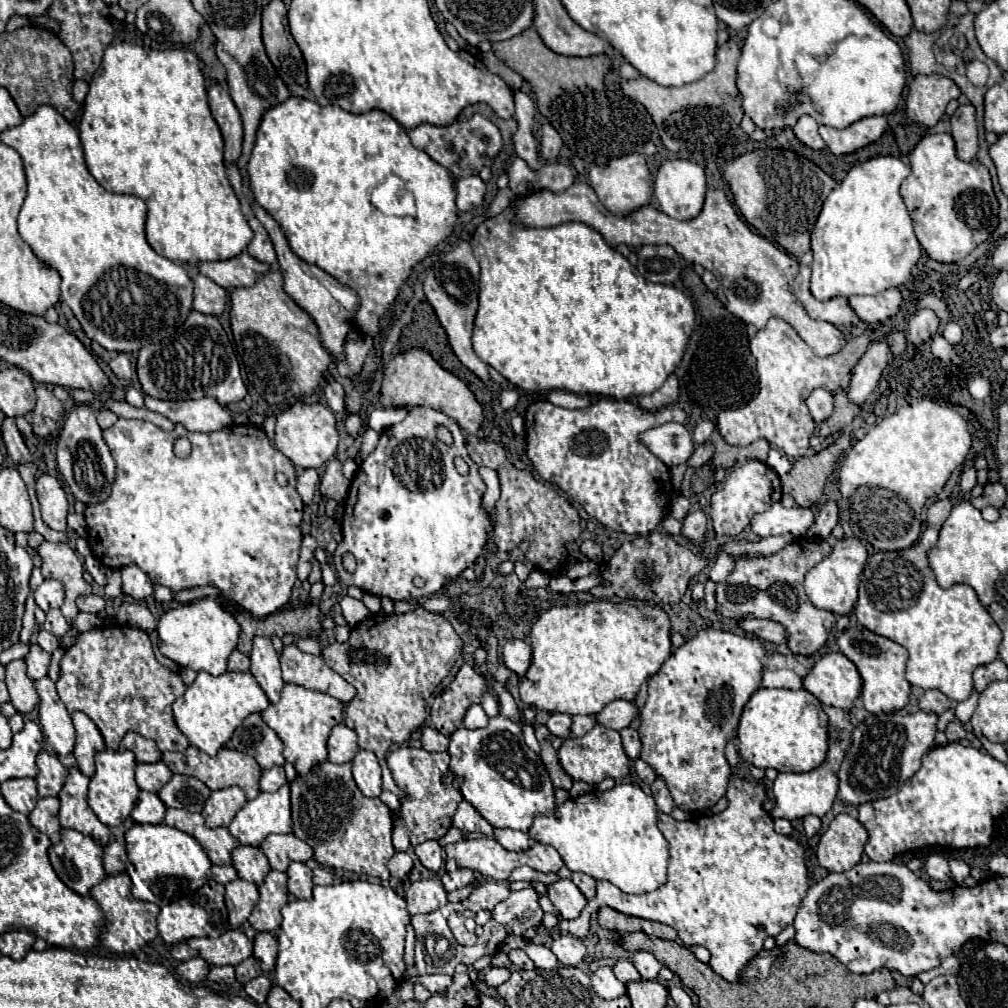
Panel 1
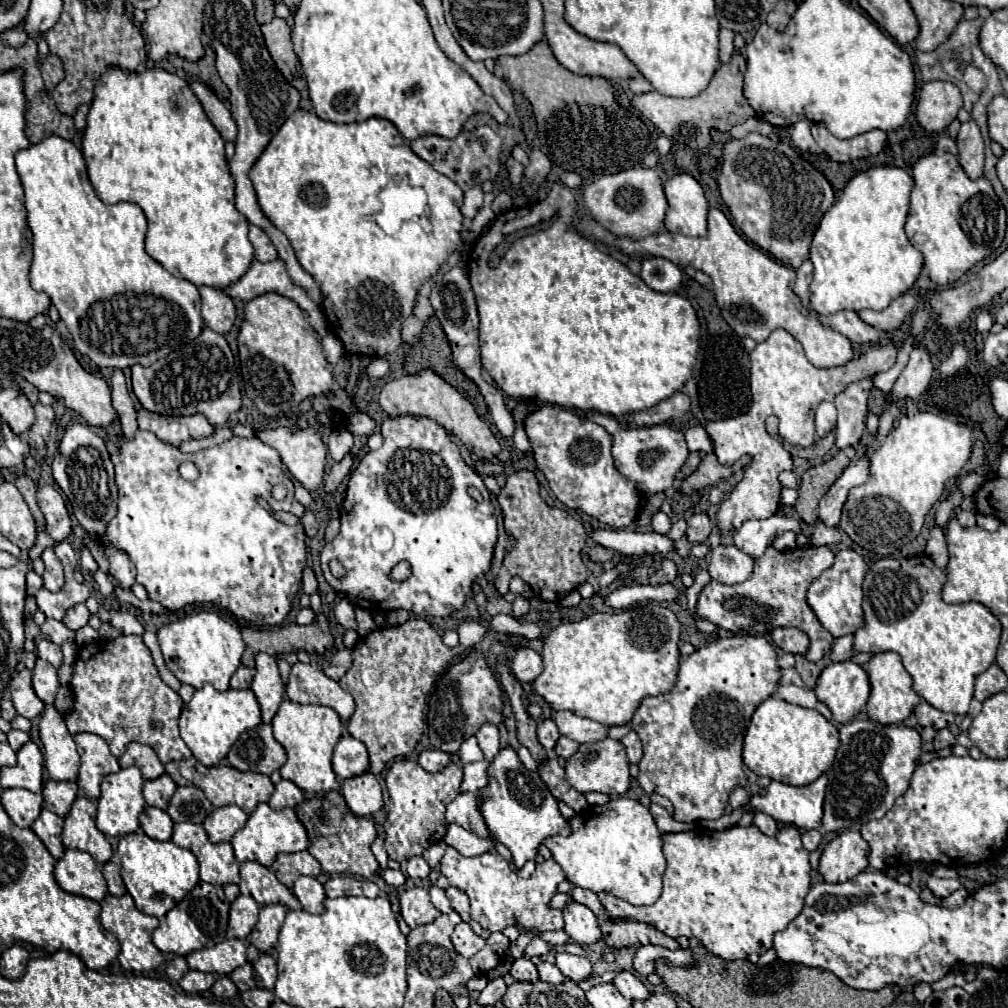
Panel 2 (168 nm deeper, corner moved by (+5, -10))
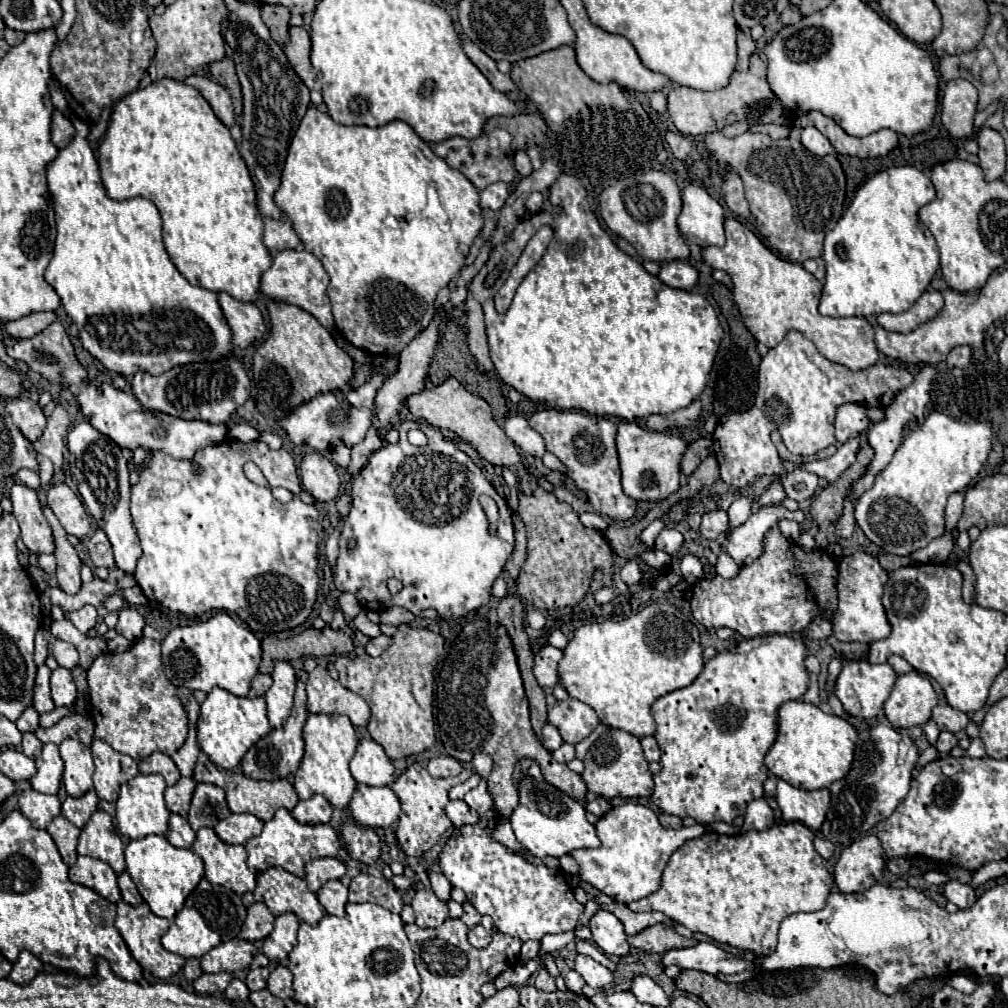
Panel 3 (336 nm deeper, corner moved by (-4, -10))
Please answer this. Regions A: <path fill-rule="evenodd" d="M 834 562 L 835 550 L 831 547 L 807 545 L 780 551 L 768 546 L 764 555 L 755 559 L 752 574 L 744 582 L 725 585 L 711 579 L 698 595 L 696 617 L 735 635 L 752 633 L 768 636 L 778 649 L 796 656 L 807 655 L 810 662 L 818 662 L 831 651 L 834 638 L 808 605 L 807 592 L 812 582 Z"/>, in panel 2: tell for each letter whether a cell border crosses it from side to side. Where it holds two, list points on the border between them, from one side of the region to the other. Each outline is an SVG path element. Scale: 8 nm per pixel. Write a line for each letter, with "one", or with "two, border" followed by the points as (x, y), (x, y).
A: two, border (768, 635), (778, 626), (798, 626), (810, 639), (807, 654)

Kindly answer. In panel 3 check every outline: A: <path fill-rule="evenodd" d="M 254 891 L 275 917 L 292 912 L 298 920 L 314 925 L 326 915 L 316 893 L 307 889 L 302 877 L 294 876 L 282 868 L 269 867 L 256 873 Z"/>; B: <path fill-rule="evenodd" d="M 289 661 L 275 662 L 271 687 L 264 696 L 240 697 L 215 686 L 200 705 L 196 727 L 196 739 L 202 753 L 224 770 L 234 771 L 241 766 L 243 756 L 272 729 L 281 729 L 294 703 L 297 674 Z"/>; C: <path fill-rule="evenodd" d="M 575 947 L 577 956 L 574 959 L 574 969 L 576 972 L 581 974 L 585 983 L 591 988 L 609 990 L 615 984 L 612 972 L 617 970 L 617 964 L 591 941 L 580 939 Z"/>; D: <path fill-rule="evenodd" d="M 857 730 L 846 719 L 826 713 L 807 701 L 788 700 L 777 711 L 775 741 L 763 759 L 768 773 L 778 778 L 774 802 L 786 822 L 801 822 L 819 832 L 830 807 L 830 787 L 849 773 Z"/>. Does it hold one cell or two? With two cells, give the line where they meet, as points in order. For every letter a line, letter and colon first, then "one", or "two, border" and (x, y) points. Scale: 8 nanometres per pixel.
A: one
B: two, border (264, 696), (266, 717), (272, 728)
C: two, border (577, 953), (592, 957), (612, 971)
D: two, border (778, 779), (784, 779), (792, 785), (804, 789), (823, 787), (829, 789)

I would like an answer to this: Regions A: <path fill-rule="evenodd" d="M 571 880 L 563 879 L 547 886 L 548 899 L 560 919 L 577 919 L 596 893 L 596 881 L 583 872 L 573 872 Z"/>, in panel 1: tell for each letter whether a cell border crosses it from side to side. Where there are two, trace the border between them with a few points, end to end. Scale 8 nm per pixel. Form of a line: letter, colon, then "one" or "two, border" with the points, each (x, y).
A: two, border (571, 879), (579, 890), (588, 900)

